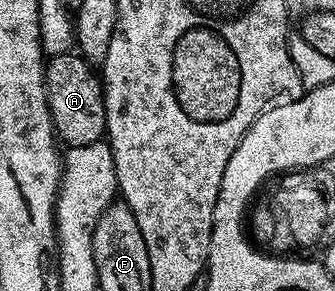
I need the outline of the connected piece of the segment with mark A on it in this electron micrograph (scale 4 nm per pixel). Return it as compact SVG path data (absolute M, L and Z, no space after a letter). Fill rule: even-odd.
M80 53L54 54L45 63L45 95L53 129L66 147L102 141L105 134L105 91L98 71Z

